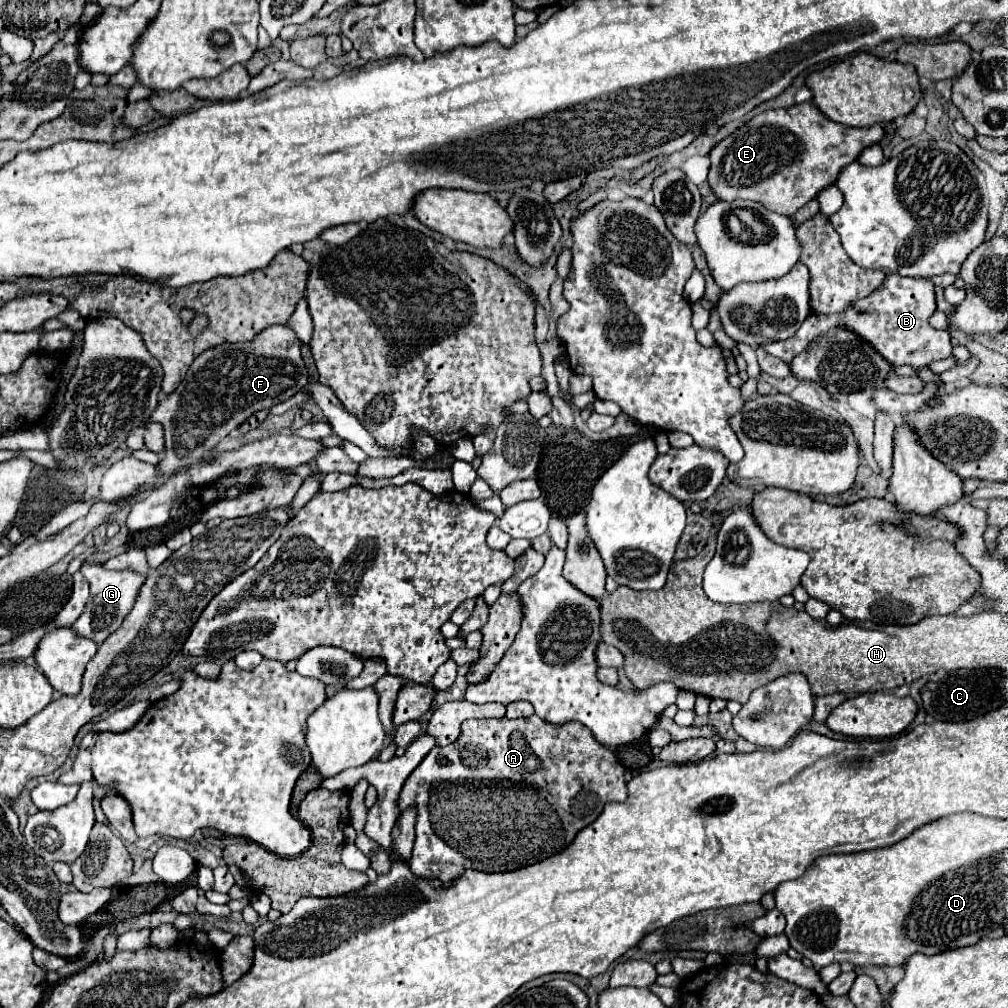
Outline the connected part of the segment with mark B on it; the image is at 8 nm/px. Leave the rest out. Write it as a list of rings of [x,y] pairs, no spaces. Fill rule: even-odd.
[[[887,275],[879,289],[875,289],[869,297],[859,299],[855,305],[847,307],[841,315],[811,315],[799,331],[785,341],[769,343],[765,349],[779,357],[785,363],[791,363],[795,355],[805,351],[817,337],[823,337],[827,329],[851,329],[859,339],[867,341],[883,359],[891,363],[891,367],[923,367],[937,359],[947,359],[951,355],[951,343],[947,331],[937,331],[929,325],[929,317],[937,311],[935,303],[935,287],[929,279],[911,279],[901,275]]]

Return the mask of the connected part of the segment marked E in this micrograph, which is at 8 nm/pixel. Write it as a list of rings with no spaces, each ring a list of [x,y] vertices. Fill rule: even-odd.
[[[809,101],[787,109],[769,109],[755,115],[711,149],[709,185],[721,201],[751,199],[791,217],[833,185],[839,173],[857,161],[863,149],[879,143],[883,135],[881,125],[865,129],[833,123]]]

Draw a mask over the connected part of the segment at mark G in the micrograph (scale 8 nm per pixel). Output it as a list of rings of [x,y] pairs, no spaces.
[[[83,565],[81,573],[85,575],[85,579],[91,585],[91,601],[85,607],[83,615],[71,625],[71,629],[77,635],[83,635],[85,639],[93,639],[97,645],[101,645],[113,631],[119,629],[125,615],[131,611],[135,597],[139,593],[143,581],[147,579],[147,575],[137,575],[133,571],[107,571],[99,565]]]

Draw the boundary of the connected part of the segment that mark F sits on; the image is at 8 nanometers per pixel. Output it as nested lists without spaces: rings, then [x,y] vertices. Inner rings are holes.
[[[285,325],[267,327],[267,331],[261,331],[259,335],[255,335],[255,339],[247,343],[223,343],[219,347],[207,349],[193,361],[183,383],[179,383],[179,387],[171,395],[163,397],[157,411],[151,415],[151,421],[161,423],[165,429],[165,455],[159,461],[159,473],[173,475],[179,469],[185,469],[187,465],[201,461],[207,453],[211,453],[219,445],[221,439],[225,439],[251,415],[263,409],[269,411],[271,407],[291,399],[305,385],[307,385],[307,369],[299,353],[299,339]]]

